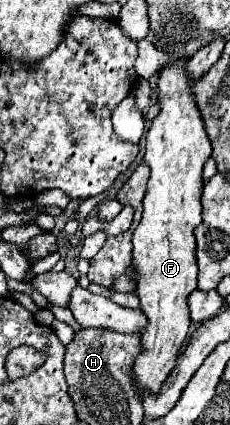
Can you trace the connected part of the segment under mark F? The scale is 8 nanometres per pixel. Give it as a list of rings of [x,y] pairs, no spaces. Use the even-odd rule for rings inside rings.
[[[180,58],[174,64],[166,64],[158,72],[158,82],[156,82],[156,92],[158,92],[158,104],[160,104],[160,114],[152,120],[152,126],[146,134],[146,154],[144,162],[150,166],[150,180],[148,180],[148,192],[144,196],[144,212],[142,212],[142,222],[134,230],[134,266],[140,272],[138,278],[138,298],[140,298],[140,308],[148,316],[148,326],[144,328],[142,336],[142,346],[144,354],[138,356],[134,364],[134,376],[138,378],[140,390],[148,388],[152,392],[160,390],[162,380],[170,374],[170,370],[176,364],[178,350],[188,334],[190,318],[188,318],[188,296],[196,288],[196,276],[198,276],[198,264],[196,264],[196,238],[194,238],[194,228],[202,222],[202,190],[204,190],[204,178],[202,178],[202,168],[206,160],[212,156],[212,142],[206,134],[202,114],[196,106],[194,98],[194,80],[188,70],[186,70],[188,58]]]

